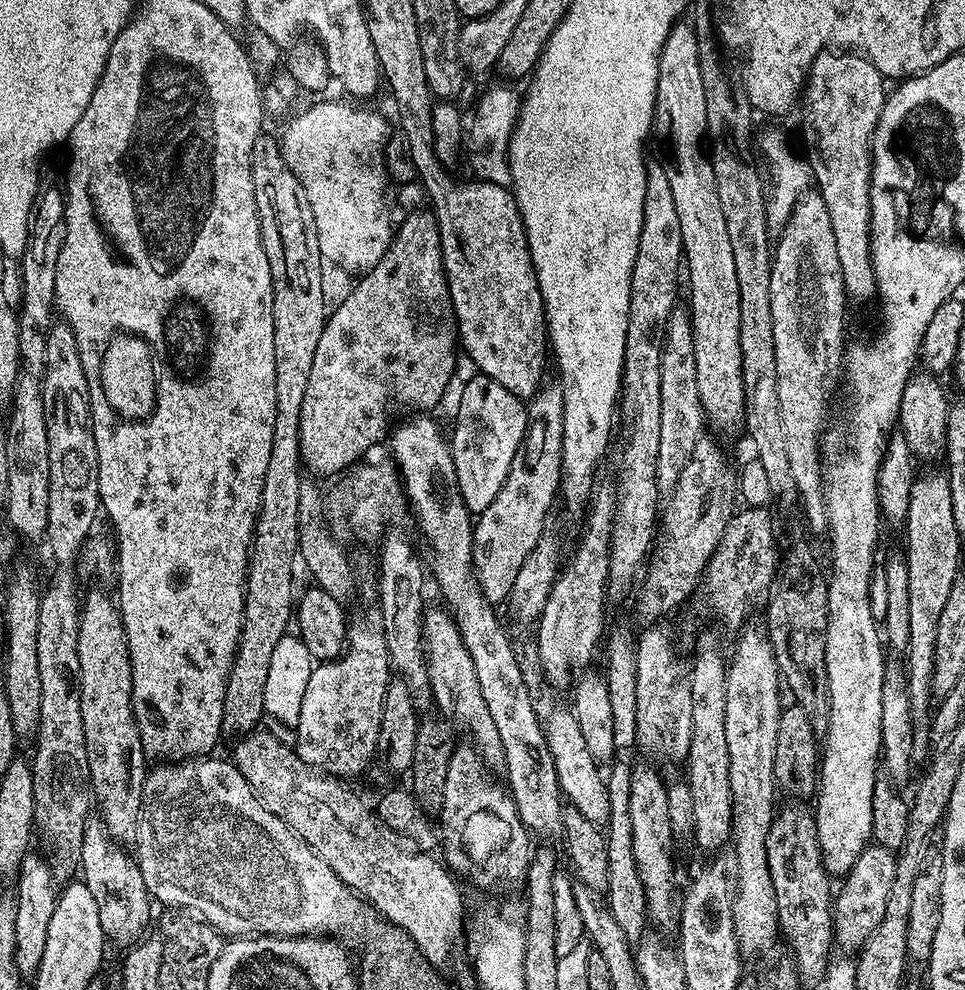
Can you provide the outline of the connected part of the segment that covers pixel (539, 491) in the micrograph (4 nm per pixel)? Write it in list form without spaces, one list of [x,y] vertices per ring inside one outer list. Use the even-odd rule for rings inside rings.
[[[548,382],[537,388],[527,401],[528,429],[524,431],[524,440],[518,446],[518,454],[514,454],[514,462],[510,462],[510,474],[506,474],[506,482],[502,482],[502,490],[498,490],[498,498],[486,506],[474,520],[473,532],[473,566],[477,581],[491,602],[507,601],[514,586],[514,578],[518,578],[518,569],[526,562],[530,550],[534,550],[534,542],[542,534],[549,523],[548,511],[552,502],[557,501],[560,491],[560,475],[562,474],[562,414],[564,413],[564,392],[559,383]]]

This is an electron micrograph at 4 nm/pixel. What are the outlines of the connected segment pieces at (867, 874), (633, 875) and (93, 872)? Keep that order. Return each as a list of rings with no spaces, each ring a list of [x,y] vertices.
[[[875,842],[869,843],[868,847],[858,854],[858,862],[843,877],[841,886],[834,896],[834,907],[832,909],[832,931],[837,945],[844,948],[859,950],[866,938],[874,930],[882,914],[885,913],[886,900],[889,897],[890,886],[892,886],[895,872],[897,853],[884,848]]]
[[[615,761],[612,766],[608,781],[609,795],[609,826],[606,826],[606,842],[608,852],[608,887],[606,899],[608,909],[614,914],[614,920],[626,934],[628,943],[636,946],[645,939],[644,920],[646,924],[646,911],[648,903],[642,886],[642,878],[638,874],[638,866],[635,865],[632,824],[630,824],[629,794],[633,761]]]
[[[89,819],[82,834],[79,871],[84,872],[82,883],[94,894],[94,902],[98,902],[105,937],[109,941],[116,939],[123,946],[131,946],[149,931],[148,923],[151,920],[153,923],[154,897],[148,891],[148,884],[142,882],[142,870],[136,864],[135,855],[124,848],[127,847],[113,838],[103,819]]]

